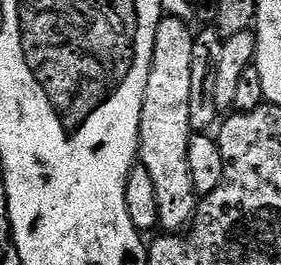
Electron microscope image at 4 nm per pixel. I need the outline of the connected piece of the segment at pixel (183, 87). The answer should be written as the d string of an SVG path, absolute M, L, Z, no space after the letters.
M164 16L156 28L148 88L140 120L138 157L148 168L156 188L158 224L166 232L182 232L194 221L200 196L194 191L192 172L188 172L188 144L191 129L188 100L192 100L192 48L196 37L191 23Z

